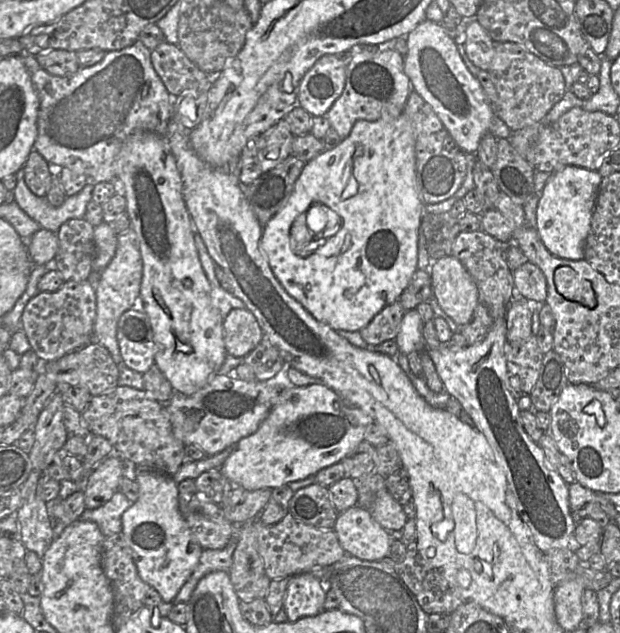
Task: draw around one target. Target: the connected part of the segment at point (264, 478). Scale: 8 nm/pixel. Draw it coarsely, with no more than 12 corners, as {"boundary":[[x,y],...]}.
{"boundary":[[323,384],[281,391],[220,472],[275,489],[339,463],[373,419]]}

